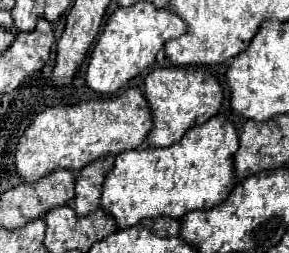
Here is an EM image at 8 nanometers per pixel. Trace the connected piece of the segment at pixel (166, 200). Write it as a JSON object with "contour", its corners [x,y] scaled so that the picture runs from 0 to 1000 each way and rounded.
{"contour":[[[751,451],[702,490],[654,506],[640,522],[640,538],[592,577],[419,601],[398,625],[391,664],[370,680],[370,696],[356,711],[343,814],[370,846],[391,854],[405,901],[446,901],[509,862],[550,862],[550,854],[626,862],[633,846],[647,846],[661,830],[723,830],[723,822],[765,806],[813,735],[813,680],[806,680],[806,648],[792,632],[799,632],[806,601],[820,593],[820,577],[827,577],[827,553],[820,553],[813,498],[799,490],[799,474]]]}

